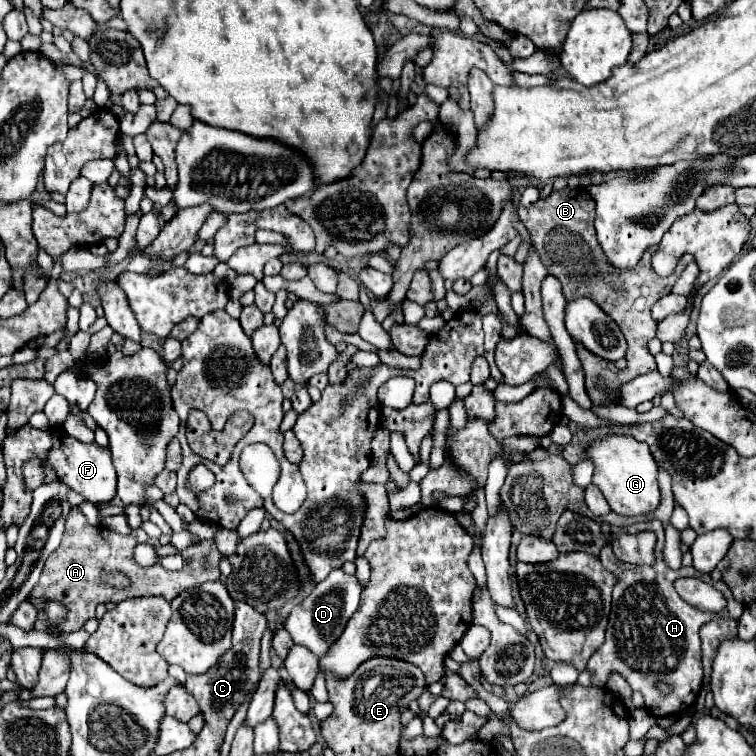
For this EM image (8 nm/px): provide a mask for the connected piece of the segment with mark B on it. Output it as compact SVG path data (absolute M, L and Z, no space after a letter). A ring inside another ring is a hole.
M582 187L578 189L562 189L562 191L552 191L546 199L540 199L538 203L534 203L530 209L524 209L524 207L518 207L518 215L522 217L522 223L526 225L526 229L530 231L532 235L532 245L534 249L538 251L538 255L542 257L542 263L546 265L548 273L558 277L558 281L562 283L562 291L564 291L564 297L566 299L580 299L580 297L588 297L592 299L594 303L598 303L598 307L608 313L616 325L622 329L626 341L628 341L628 353L626 353L626 361L628 361L628 367L624 371L618 371L612 363L606 363L604 359L598 359L594 355L590 355L590 351L586 351L584 347L578 347L578 357L582 361L582 367L584 367L584 373L586 373L586 389L588 389L588 395L592 399L592 403L596 405L612 405L612 403L618 403L618 387L620 383L624 381L630 381L642 373L650 373L656 369L656 361L654 361L654 355L648 351L648 341L652 337L656 337L656 321L652 319L650 315L650 309L652 305L662 299L664 295L668 295L672 289L670 285L674 285L674 281L678 279L680 271L694 259L692 255L682 255L680 261L678 261L678 269L668 275L668 277L660 277L654 269L652 269L652 255L658 251L658 245L652 245L646 249L646 253L642 255L642 259L638 261L638 265L634 269L628 269L628 271L614 271L608 263L608 257L604 255L598 239L596 239L596 229L594 229L594 201L590 199L590 195L586 195L586 191Z

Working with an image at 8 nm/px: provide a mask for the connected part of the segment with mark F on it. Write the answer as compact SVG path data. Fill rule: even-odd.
M58 431L52 437L52 449L48 451L46 461L58 473L58 479L68 483L76 493L84 495L90 503L102 505L116 497L116 471L110 459L110 449L100 447L96 443L80 443L78 439Z

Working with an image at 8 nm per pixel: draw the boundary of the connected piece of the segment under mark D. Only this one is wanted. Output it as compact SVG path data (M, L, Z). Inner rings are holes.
M336 569L322 583L318 583L316 589L300 605L292 609L284 623L284 629L290 633L296 645L308 647L318 659L322 659L336 643L336 639L342 635L346 621L358 609L360 593L362 593L360 581L354 575L346 575L342 569Z

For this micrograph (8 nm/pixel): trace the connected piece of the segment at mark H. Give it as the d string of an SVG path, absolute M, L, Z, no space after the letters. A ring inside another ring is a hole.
M658 519L648 521L648 523L630 525L624 529L624 533L626 531L636 533L636 527L640 531L644 531L644 529L654 531L658 537L656 549L654 549L656 561L652 565L630 565L630 563L618 561L616 555L612 553L610 541L616 535L620 535L622 529L602 523L602 535L608 539L608 543L600 551L600 561L608 571L618 575L618 585L614 587L614 595L612 595L612 611L610 611L610 619L608 619L608 627L606 627L606 639L602 643L602 647L598 651L594 651L594 655L590 657L588 669L594 675L596 687L600 687L600 685L604 687L604 683L612 671L620 673L630 683L632 689L636 689L644 695L644 703L646 703L644 707L650 715L666 717L672 713L688 711L696 703L696 697L700 693L704 673L702 673L698 629L714 617L740 617L744 605L732 597L732 591L726 587L724 581L714 583L710 579L710 575L702 575L702 573L694 571L694 567L682 567L678 571L672 571L670 567L666 567L666 563L662 561L664 529ZM678 577L696 577L710 585L716 585L716 589L726 595L728 607L718 615L690 607L674 591L672 583ZM656 681L666 681L668 685L672 685L672 693L670 695L658 693L654 687Z

